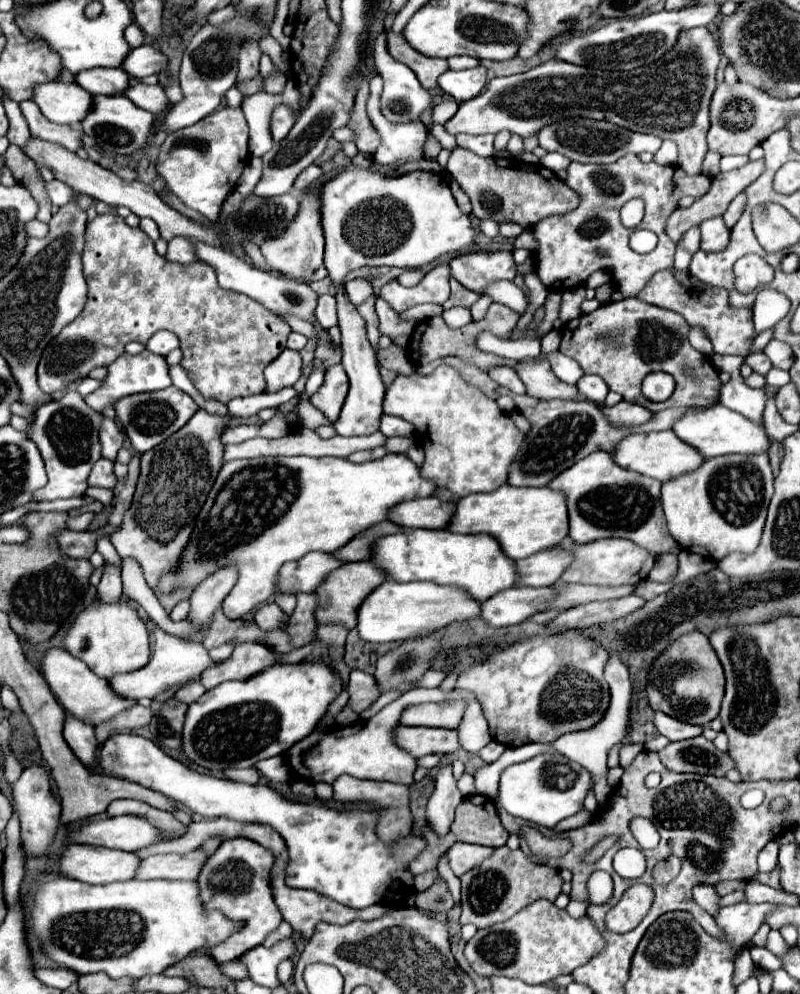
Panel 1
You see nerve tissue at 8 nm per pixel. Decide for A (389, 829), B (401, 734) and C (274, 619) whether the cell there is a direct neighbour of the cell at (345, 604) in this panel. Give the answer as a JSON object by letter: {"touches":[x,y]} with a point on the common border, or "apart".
{"A":"apart","B":"apart","C":"apart"}

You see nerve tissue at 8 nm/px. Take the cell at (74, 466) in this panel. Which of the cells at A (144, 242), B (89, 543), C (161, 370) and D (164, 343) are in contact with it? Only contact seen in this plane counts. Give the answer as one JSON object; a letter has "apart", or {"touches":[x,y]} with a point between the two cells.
{"A":{"touches":[63,391]},"B":"apart","C":{"touches":[90,406]},"D":"apart"}

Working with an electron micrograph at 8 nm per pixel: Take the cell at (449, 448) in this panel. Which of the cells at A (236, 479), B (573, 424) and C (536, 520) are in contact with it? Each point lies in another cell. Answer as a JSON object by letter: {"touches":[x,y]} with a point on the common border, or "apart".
{"A":{"touches":[427,478]},"B":{"touches":[467,381]},"C":{"touches":[482,491]}}

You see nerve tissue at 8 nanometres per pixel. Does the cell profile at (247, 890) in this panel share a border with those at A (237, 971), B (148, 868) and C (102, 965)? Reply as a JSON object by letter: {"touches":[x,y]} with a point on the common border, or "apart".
{"A":{"touches":[230,960]},"B":{"touches":[202,867]},"C":{"touches":[222,913]}}

